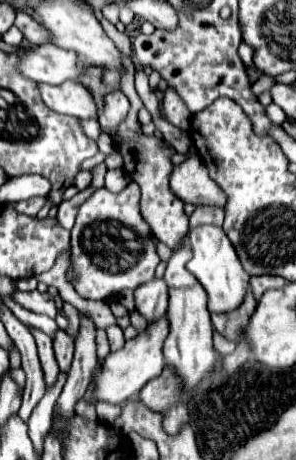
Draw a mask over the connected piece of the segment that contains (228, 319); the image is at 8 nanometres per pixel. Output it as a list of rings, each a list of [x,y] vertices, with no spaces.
[[[248,290],[244,302],[240,304],[240,308],[236,308],[234,312],[220,312],[220,314],[212,314],[212,322],[214,328],[226,336],[228,340],[240,340],[240,330],[248,324],[248,318],[254,314],[256,308],[256,298],[252,294],[252,290]]]

